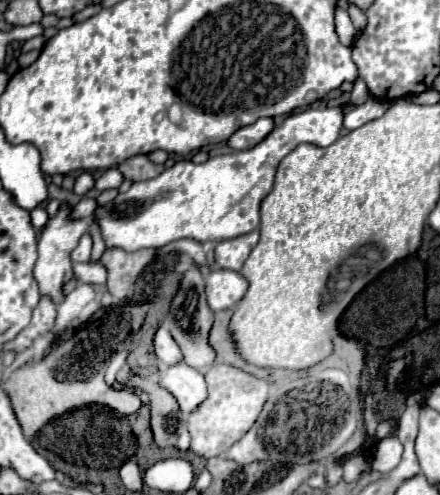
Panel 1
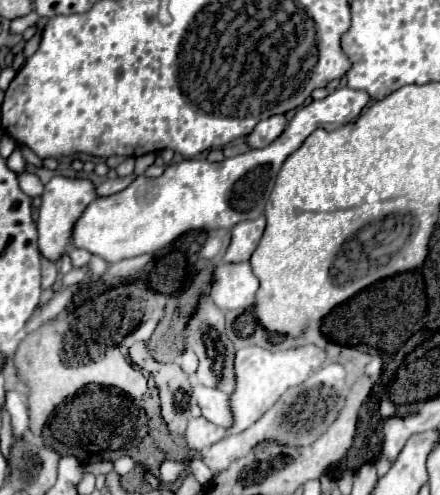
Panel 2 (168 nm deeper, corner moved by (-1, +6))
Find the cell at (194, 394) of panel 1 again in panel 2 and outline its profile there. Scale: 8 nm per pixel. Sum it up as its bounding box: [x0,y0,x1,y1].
[193,386,233,428]

